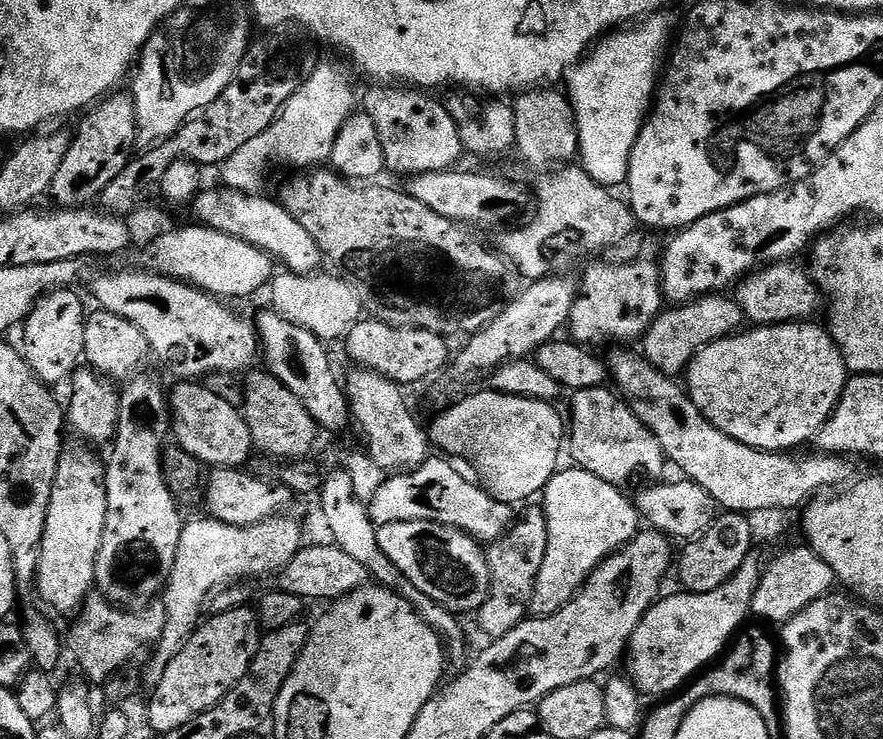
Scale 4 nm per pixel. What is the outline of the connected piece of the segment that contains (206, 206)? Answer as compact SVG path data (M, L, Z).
M221 189L220 192L201 191L200 195L192 201L190 211L199 223L218 230L222 234L230 234L258 250L262 250L273 261L284 263L287 271L297 276L310 276L321 271L322 253L318 242L310 238L298 218L290 214L284 205L275 199L266 200L262 194L247 194L233 192L231 189Z

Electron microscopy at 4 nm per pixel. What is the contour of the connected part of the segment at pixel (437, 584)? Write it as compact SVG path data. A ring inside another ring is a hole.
M390 522L379 525L376 533L382 554L386 554L426 598L434 598L434 602L457 614L480 611L492 585L488 554L480 541L454 526L438 522Z

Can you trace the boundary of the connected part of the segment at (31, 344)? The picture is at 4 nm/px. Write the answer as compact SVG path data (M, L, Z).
M61 288L59 292L50 292L36 303L32 313L22 325L24 332L24 344L22 351L24 360L34 370L36 377L44 384L57 386L69 379L81 367L84 360L84 321L86 319L86 307L80 301L79 291L71 288Z

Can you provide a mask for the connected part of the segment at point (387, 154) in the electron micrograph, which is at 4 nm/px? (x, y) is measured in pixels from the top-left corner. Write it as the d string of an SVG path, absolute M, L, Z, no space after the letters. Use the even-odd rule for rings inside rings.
M372 86L368 97L363 97L362 108L368 113L370 122L378 130L378 139L382 142L382 154L384 166L389 173L397 172L401 178L417 176L418 174L430 174L431 172L446 172L457 167L456 164L462 157L460 147L460 131L450 118L447 107L435 100L435 95L424 90L417 90L411 86Z

